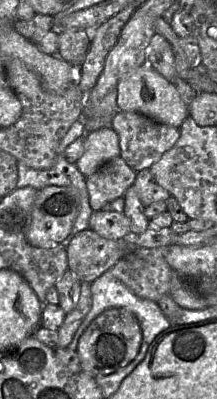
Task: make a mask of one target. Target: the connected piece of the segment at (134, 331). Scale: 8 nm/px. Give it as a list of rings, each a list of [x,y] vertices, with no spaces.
[[[110,308],[97,316],[81,335],[77,352],[82,371],[97,377],[115,373],[137,356],[142,343],[142,330],[135,315],[125,308]]]

